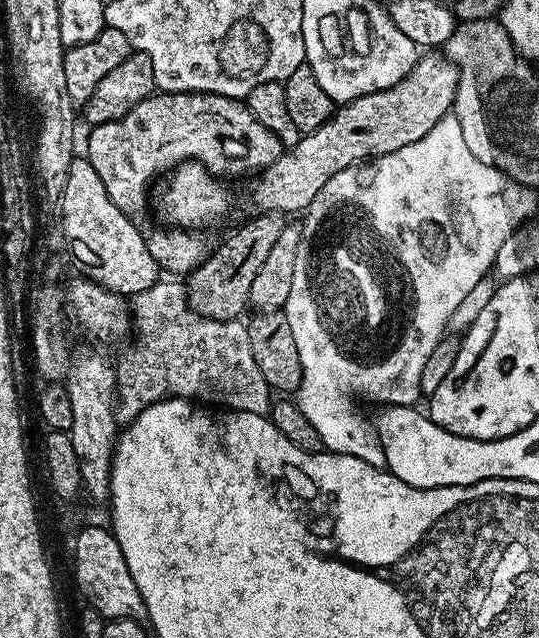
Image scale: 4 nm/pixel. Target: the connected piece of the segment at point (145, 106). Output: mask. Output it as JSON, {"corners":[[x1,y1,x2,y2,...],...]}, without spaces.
{"corners":[[155,92,150,97,140,100,132,112,128,112,120,120,112,120,108,124,100,124,89,131,90,139,86,142,85,157,89,158,92,168,96,168,100,180,104,180,104,188,108,188,108,196,112,196,112,204,125,214,138,216,142,209,147,209,148,195,155,185,158,170,169,171,182,162,201,162,211,174,246,174,250,166,261,167,267,161,266,153,270,150,270,142,275,141,274,134,252,116,245,101,216,96,215,94,168,94]]}

